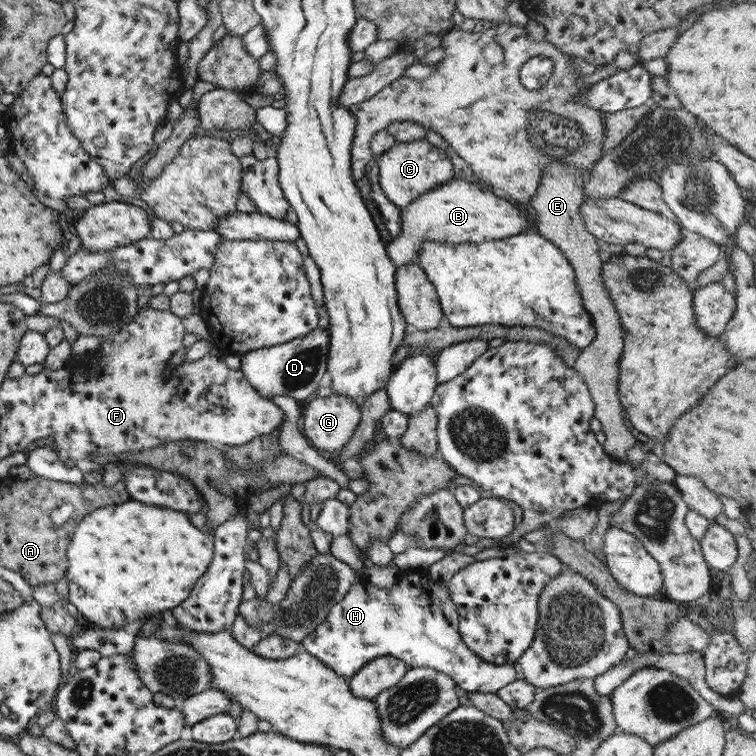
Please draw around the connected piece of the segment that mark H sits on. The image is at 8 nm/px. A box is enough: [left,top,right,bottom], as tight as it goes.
[300,569,516,694]

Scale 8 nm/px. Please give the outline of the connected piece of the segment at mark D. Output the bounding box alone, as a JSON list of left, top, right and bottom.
[238,327,329,404]

